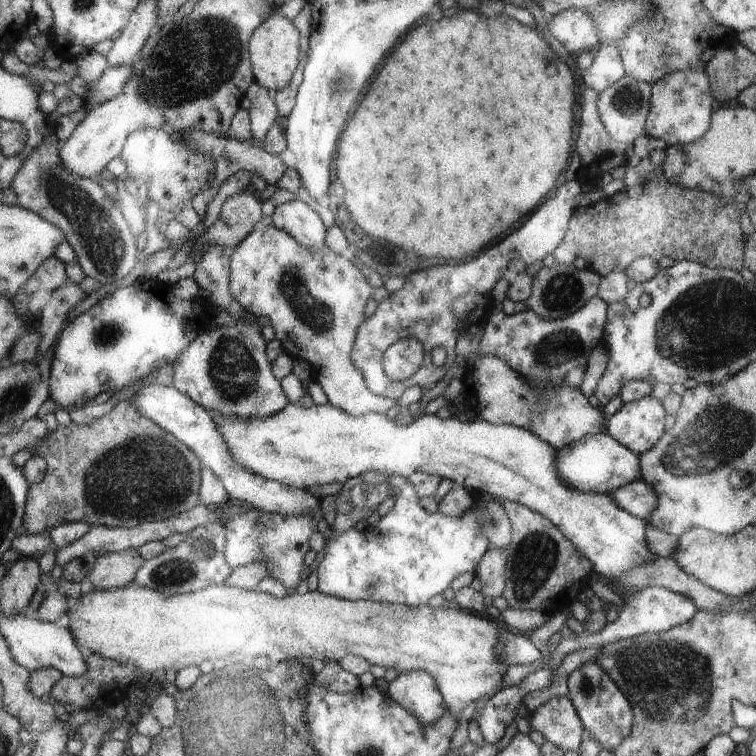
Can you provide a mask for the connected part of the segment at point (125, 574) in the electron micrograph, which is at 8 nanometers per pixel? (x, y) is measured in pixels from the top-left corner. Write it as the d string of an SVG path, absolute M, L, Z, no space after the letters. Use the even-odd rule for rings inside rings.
M135 548L123 551L102 552L95 555L93 569L86 575L87 580L92 585L93 591L115 591L134 582L136 571L146 562L142 555Z

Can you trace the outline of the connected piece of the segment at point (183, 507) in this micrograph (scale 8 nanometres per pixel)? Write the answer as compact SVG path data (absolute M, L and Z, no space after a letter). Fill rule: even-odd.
M136 398L116 403L107 414L89 424L57 426L37 445L16 453L12 458L13 465L24 467L33 458L32 453L49 462L45 478L31 486L26 503L24 524L28 527L28 533L33 535L48 534L66 521L84 521L93 528L100 525L135 527L143 523L166 520L202 505L200 487L203 466L199 458L174 435L168 434L143 415L138 410Z

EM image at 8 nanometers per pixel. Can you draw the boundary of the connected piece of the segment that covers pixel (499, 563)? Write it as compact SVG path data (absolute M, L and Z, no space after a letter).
M503 549L486 550L483 554L473 572L481 585L479 591L482 596L489 596L492 600L502 596L505 581L505 562Z

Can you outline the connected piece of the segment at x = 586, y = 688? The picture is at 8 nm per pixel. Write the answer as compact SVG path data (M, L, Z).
M595 661L577 666L567 676L567 698L582 723L585 737L599 742L601 749L611 752L627 736L632 724L630 707L609 674L600 669Z

